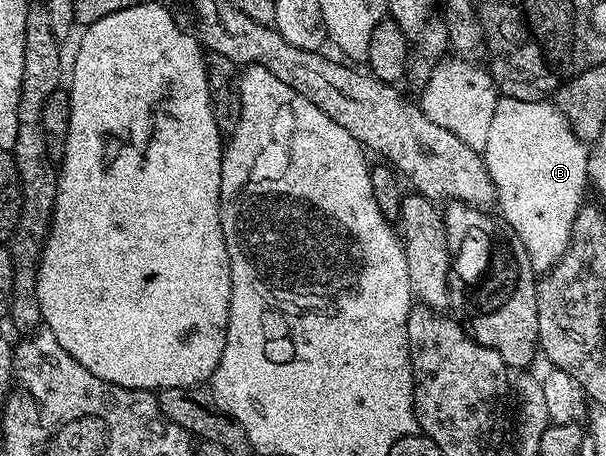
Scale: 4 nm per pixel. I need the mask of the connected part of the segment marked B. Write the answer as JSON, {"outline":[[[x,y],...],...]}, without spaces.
{"outline":[[[502,96],[496,106],[496,110],[492,114],[492,122],[488,127],[486,127],[486,129],[488,130],[488,142],[486,143],[484,159],[488,174],[494,183],[497,207],[502,207],[502,212],[500,211],[501,219],[505,221],[507,225],[510,223],[511,226],[514,227],[515,233],[513,232],[513,235],[517,237],[524,248],[528,250],[528,258],[533,260],[535,265],[542,266],[542,264],[546,264],[545,266],[553,266],[557,264],[558,259],[561,258],[568,250],[570,239],[576,230],[577,224],[574,223],[577,222],[578,211],[582,208],[582,195],[585,194],[586,188],[588,192],[588,173],[586,167],[590,161],[590,153],[587,145],[580,138],[576,138],[576,134],[572,134],[572,130],[568,126],[568,122],[564,118],[564,114],[560,114],[557,104],[547,102],[545,100],[524,102],[519,99],[512,98],[511,96]]]}

